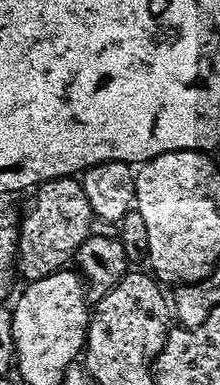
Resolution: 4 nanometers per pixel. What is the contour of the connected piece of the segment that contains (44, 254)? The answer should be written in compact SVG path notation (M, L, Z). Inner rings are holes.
M77 177L53 178L47 182L41 183L37 187L38 195L34 198L34 203L30 206L30 211L20 218L18 228L18 264L17 273L26 277L27 283L40 280L49 274L55 274L56 271L69 267L74 262L74 254L84 244L84 240L90 237L92 233L92 223L95 221L92 208L88 204L88 196L84 196L84 188Z

